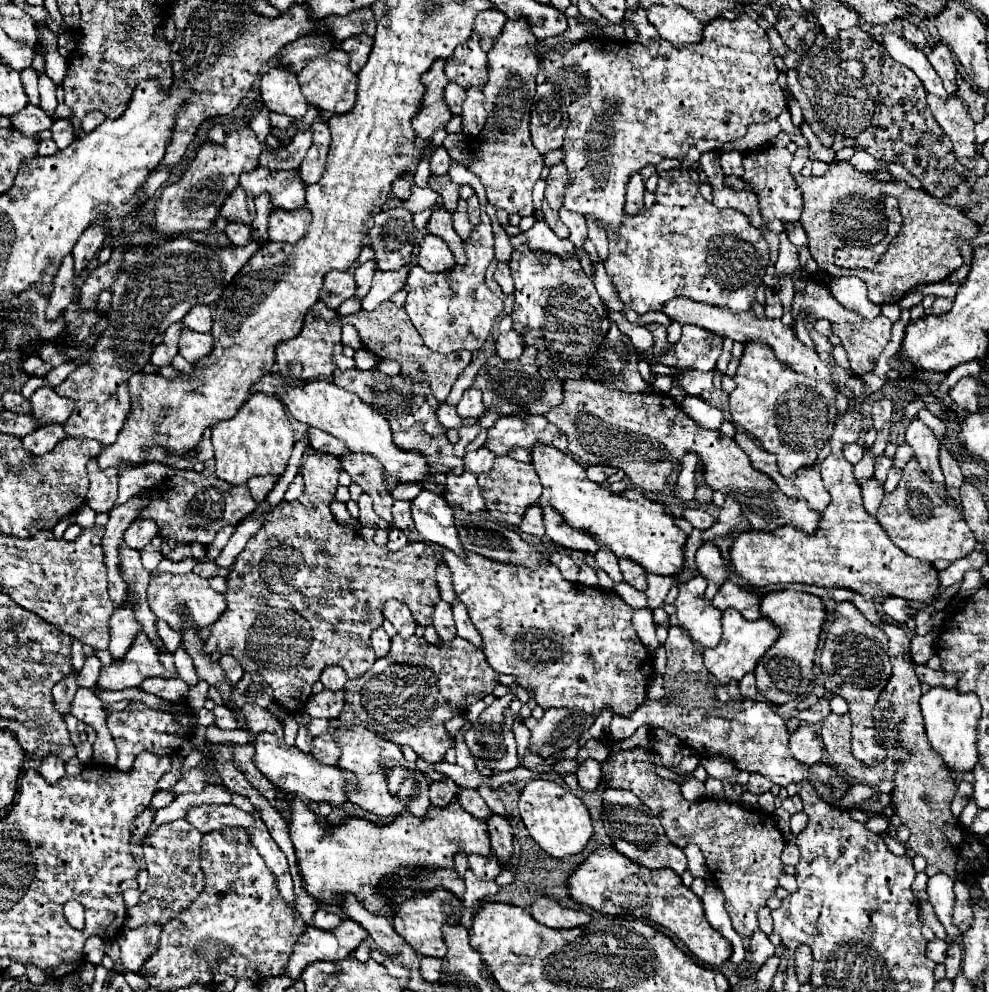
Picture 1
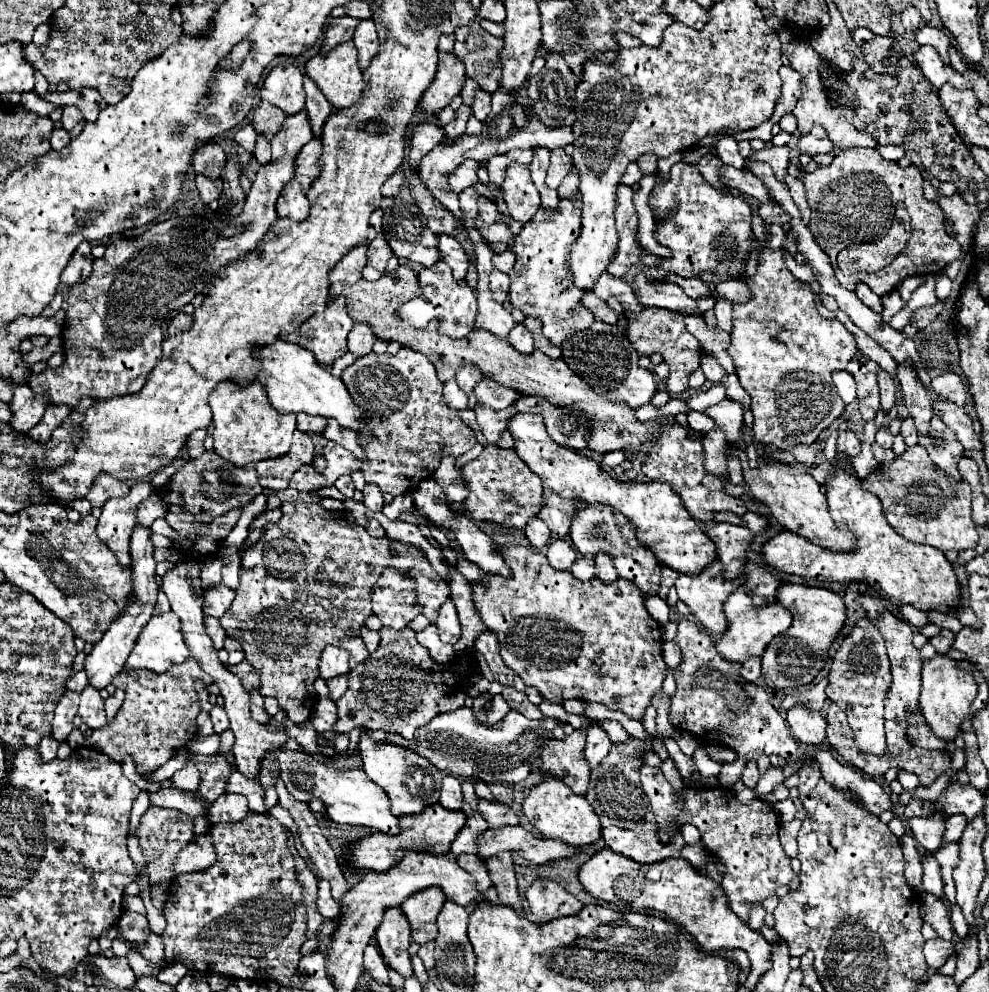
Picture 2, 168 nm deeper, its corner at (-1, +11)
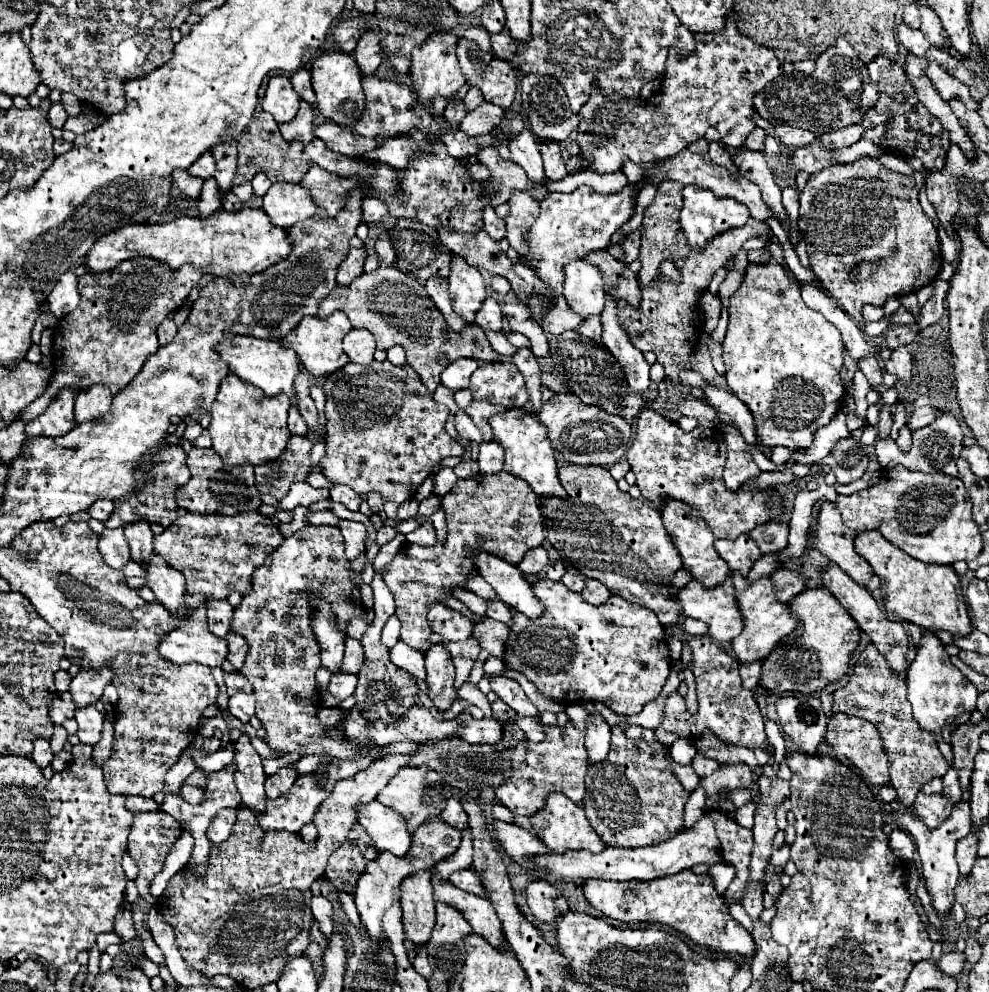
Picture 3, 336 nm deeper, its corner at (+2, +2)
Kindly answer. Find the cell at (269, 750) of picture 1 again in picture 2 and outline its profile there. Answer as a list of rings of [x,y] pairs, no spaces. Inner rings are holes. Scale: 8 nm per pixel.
[[[285,745],[277,749],[269,749],[267,753],[277,757],[281,779],[285,781],[289,793],[295,799],[299,801],[311,801],[313,797],[321,799],[327,805],[327,815],[335,823],[367,825],[389,835],[399,833],[399,823],[397,823],[397,817],[389,809],[387,793],[379,785],[375,785],[363,773],[363,769],[335,769],[335,767],[329,767],[325,761],[319,761],[315,755],[309,755],[301,749],[291,751]]]

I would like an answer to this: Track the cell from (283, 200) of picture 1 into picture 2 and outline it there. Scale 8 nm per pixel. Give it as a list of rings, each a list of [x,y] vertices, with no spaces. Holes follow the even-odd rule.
[[[313,139],[309,141],[295,159],[295,177],[303,187],[303,193],[307,193],[313,179],[319,175],[319,157],[321,157],[321,141]]]

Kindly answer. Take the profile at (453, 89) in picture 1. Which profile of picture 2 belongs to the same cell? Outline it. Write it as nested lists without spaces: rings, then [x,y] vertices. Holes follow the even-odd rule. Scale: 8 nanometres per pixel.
[[[465,79],[465,85],[461,89],[461,99],[463,99],[465,105],[471,105],[473,103],[473,97],[475,97],[477,89],[479,89],[479,85],[473,79]]]

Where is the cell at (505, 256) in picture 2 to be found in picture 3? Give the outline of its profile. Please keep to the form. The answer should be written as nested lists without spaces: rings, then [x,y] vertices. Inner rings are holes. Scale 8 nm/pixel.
[[[492,276],[490,286],[498,296],[506,296],[510,292],[510,282],[506,278],[502,278],[502,276]]]

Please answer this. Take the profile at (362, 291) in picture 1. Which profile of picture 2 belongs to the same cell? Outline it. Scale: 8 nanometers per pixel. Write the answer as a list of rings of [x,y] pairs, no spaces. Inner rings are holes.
[[[377,235],[371,243],[369,243],[369,247],[367,247],[367,263],[369,265],[373,265],[377,271],[385,271],[385,265],[387,265],[387,261],[391,259],[391,249],[389,249],[389,245],[387,245],[387,241],[381,237],[381,235]]]

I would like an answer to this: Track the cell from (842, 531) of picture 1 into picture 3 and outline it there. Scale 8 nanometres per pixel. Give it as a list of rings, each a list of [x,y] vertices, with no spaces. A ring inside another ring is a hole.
[[[876,530],[858,534],[856,544],[858,554],[868,560],[874,574],[882,580],[884,592],[888,596],[888,614],[894,620],[914,622],[924,630],[946,630],[952,636],[968,636],[972,632],[972,622],[962,596],[960,578],[952,566],[932,566],[914,560],[900,548],[892,546]]]

